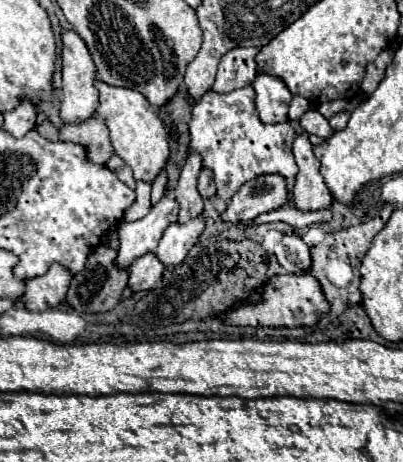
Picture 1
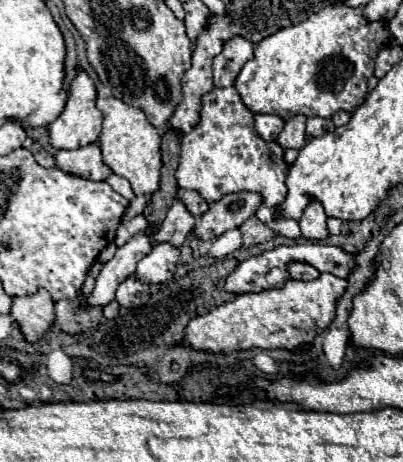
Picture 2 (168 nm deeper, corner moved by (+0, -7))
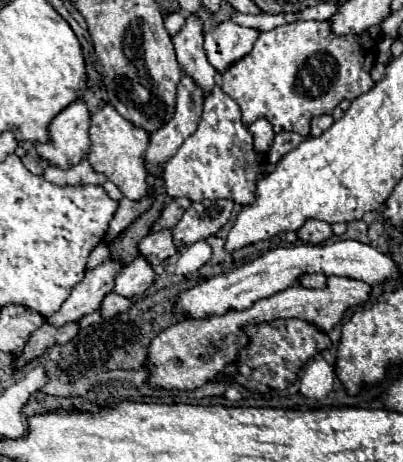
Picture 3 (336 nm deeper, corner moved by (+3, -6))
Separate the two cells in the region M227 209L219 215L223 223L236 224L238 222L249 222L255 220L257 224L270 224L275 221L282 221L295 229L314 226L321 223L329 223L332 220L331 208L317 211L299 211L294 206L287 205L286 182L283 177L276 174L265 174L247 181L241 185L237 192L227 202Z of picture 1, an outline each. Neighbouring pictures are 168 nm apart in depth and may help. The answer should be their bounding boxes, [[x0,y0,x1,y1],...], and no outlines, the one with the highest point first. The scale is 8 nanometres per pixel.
[[219,174,287,223],[256,204,332,229]]

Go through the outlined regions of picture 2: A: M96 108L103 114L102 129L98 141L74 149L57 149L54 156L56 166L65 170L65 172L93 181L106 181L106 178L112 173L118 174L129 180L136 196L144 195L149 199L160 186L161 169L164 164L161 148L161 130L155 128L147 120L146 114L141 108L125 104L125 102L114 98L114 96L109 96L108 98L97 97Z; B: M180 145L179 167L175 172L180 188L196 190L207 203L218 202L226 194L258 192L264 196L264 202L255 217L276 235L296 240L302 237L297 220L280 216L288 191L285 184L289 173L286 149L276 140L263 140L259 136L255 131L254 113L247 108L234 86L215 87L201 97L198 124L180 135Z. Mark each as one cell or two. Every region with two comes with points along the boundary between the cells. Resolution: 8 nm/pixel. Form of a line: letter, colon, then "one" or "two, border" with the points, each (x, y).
A: two, border (98, 141), (102, 159), (112, 172)
B: one

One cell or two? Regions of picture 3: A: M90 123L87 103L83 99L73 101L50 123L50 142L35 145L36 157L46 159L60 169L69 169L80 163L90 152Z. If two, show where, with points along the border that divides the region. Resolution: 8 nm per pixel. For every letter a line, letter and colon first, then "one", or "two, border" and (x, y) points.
A: one

